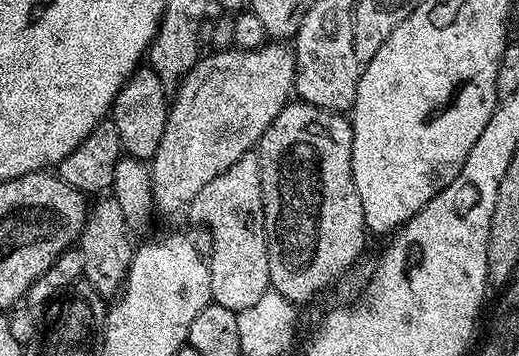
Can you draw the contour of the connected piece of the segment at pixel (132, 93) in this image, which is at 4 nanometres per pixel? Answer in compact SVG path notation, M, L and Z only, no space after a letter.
M147 64L141 65L129 76L126 84L122 84L110 111L110 120L114 128L118 128L120 149L127 157L150 160L154 152L158 152L158 144L162 144L162 132L166 132L169 105L169 91L158 72L154 72Z

